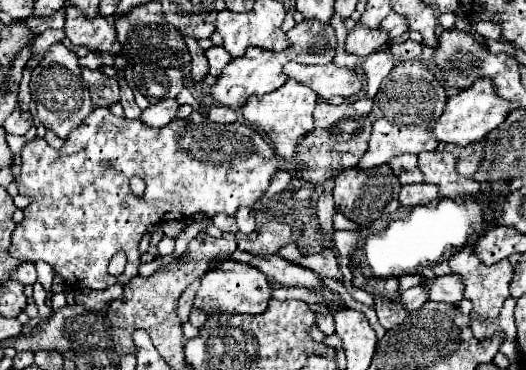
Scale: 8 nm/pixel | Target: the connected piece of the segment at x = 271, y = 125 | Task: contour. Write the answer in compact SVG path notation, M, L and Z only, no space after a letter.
M288 79L282 87L278 87L272 93L266 93L262 97L252 95L246 105L242 107L242 115L244 119L258 131L262 131L266 135L268 141L272 141L276 153L286 159L288 163L292 163L294 167L300 165L298 157L296 157L296 145L300 141L302 135L306 135L308 131L314 129L314 121L312 121L312 113L314 113L314 105L316 105L316 95L314 91L310 91L310 87L296 83L294 79Z

